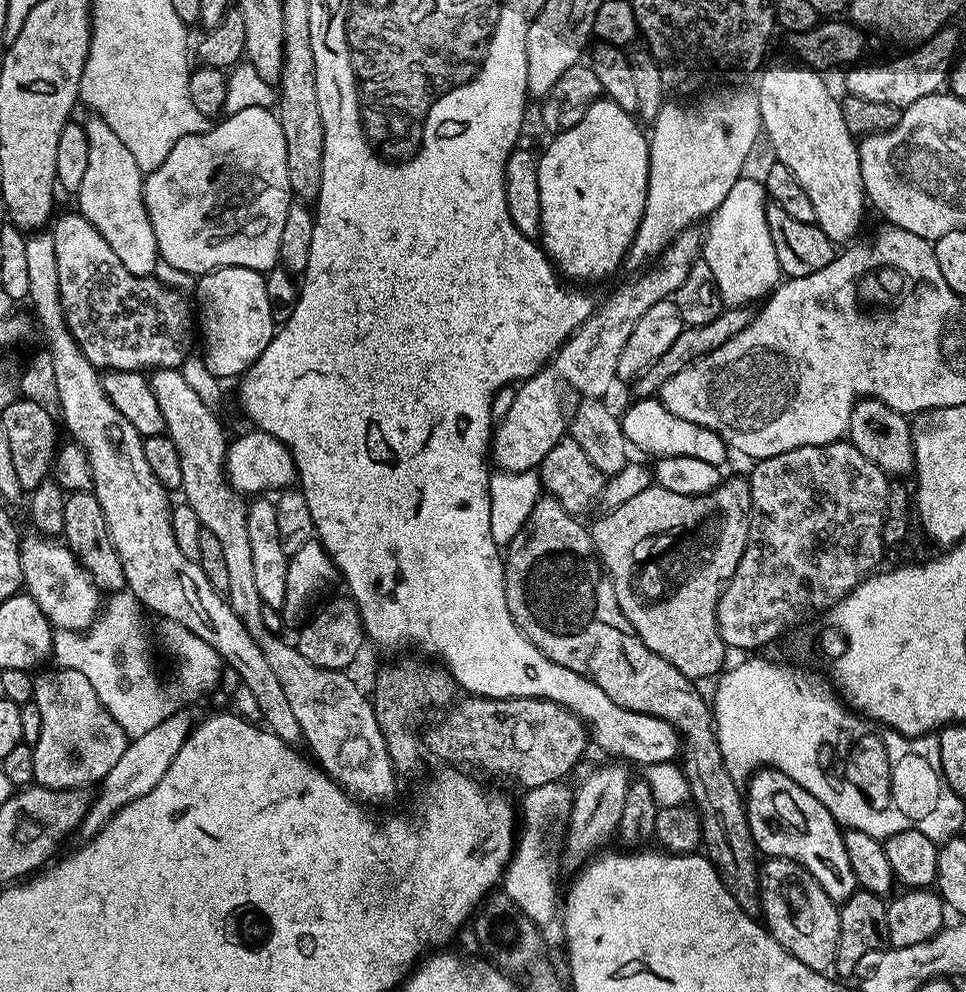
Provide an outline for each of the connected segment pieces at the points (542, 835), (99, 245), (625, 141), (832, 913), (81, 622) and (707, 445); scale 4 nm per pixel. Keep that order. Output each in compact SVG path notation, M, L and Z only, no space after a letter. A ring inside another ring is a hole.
M555 780L548 782L543 786L536 786L527 789L522 795L523 798L520 802L520 812L522 818L519 817L518 833L516 836L516 843L513 849L512 860L505 869L502 877L502 890L503 893L518 905L522 910L539 928L546 928L556 918L560 910L560 890L556 888L556 876L558 874L558 862L554 855L550 854L546 844L546 830L552 819L554 819L558 812L566 814L571 811L573 798L575 796L575 789L568 786L565 781Z
M73 214L58 220L50 228L58 258L58 286L64 313L80 352L86 354L86 358L96 369L109 372L179 369L184 361L189 359L191 352L188 351L192 348L194 312L192 316L191 306L174 289L164 289L156 278L130 274L126 266L122 266L118 254L110 250L110 242L106 242L106 238L98 234L98 230L85 216Z
M599 98L590 104L576 126L551 137L548 152L539 153L536 165L542 222L538 240L548 253L548 259L569 281L600 280L610 275L620 263L625 263L628 248L642 222L648 193L649 137L639 126L635 115L622 110L612 100Z
M777 856L765 859L759 865L758 875L762 920L772 937L810 970L827 973L836 963L840 929L837 901L831 900L815 878L793 860Z
M39 534L25 535L20 541L22 562L22 588L32 596L34 602L52 624L53 629L83 632L96 621L102 607L102 593L92 576L76 560L68 545L56 538Z
M636 398L632 402L633 404L622 412L620 425L624 437L633 449L641 448L642 451L649 452L652 458L685 456L717 466L723 465L723 460L730 456L728 445L721 436L714 434L714 430L706 430L706 426L698 426L698 422L686 422L686 418L678 418L678 414L670 414L670 410L664 408L659 398Z

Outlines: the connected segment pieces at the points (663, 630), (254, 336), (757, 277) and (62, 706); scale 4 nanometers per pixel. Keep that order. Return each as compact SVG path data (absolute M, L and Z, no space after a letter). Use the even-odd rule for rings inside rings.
M743 475L721 479L719 486L701 496L674 494L674 490L653 486L603 514L596 525L591 525L592 541L604 571L612 579L618 606L630 626L634 626L638 638L654 654L682 670L689 680L700 682L703 676L715 677L725 667L726 653L716 621L718 602L730 578L734 578L734 570L738 570L738 562L748 545L752 499L747 479Z
M216 268L203 273L196 292L204 296L204 313L199 313L198 328L204 331L202 359L213 370L240 368L246 370L272 340L274 325L270 314L270 298L266 298L264 276L249 268Z
M741 175L740 180L730 186L730 194L722 198L707 221L708 232L706 228L702 240L702 259L710 266L714 282L718 282L718 290L728 306L748 306L753 303L751 300L761 301L782 280L766 220L764 186L757 177L755 180L748 175Z
M51 667L37 671L32 681L32 700L36 702L41 714L41 734L36 744L32 745L34 781L41 788L57 790L77 790L87 784L99 785L104 776L114 770L118 758L122 758L130 737L122 730L122 726L118 726L118 722L114 722L114 718L110 718L106 706L102 706L98 694L94 694L94 686L86 682L83 674L69 668Z

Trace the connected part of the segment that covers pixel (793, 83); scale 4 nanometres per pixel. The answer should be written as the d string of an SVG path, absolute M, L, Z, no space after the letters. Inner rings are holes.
M791 63L765 67L759 73L760 81L754 85L754 91L760 103L762 132L766 140L768 136L768 144L776 155L773 157L806 190L806 198L814 205L815 224L833 242L848 240L859 230L866 209L860 149L850 130L846 130L840 100L832 97L820 77L823 75L815 68Z

